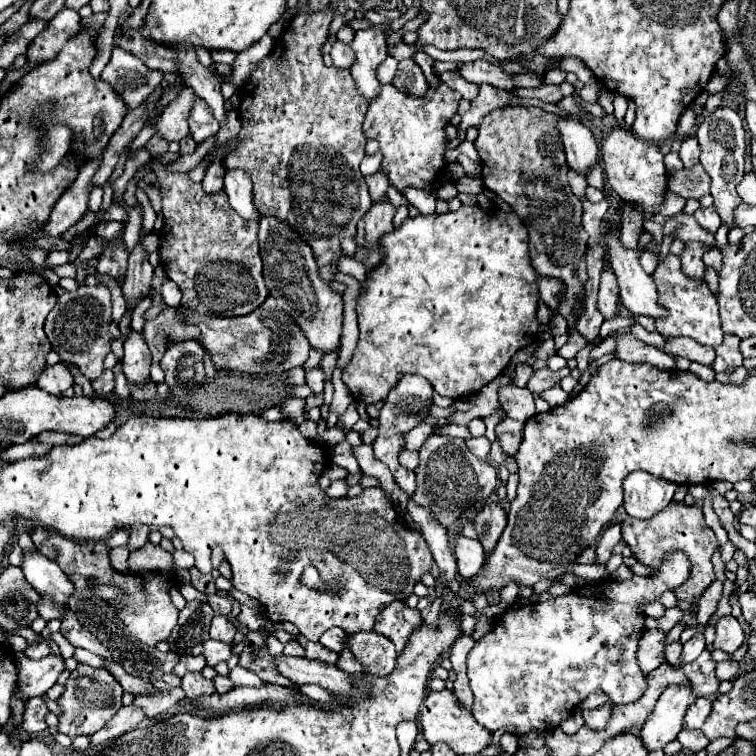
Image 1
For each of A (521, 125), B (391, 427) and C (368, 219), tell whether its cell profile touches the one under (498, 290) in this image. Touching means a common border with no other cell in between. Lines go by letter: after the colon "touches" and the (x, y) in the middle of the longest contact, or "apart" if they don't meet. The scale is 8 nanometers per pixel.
A: touches (520, 220)
B: touches (407, 374)
C: touches (379, 248)

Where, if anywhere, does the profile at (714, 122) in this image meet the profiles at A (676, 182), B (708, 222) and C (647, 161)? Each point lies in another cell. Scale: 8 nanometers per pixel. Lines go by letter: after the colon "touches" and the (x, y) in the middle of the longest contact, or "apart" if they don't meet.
A: touches (708, 176)
B: touches (717, 213)
C: apart

